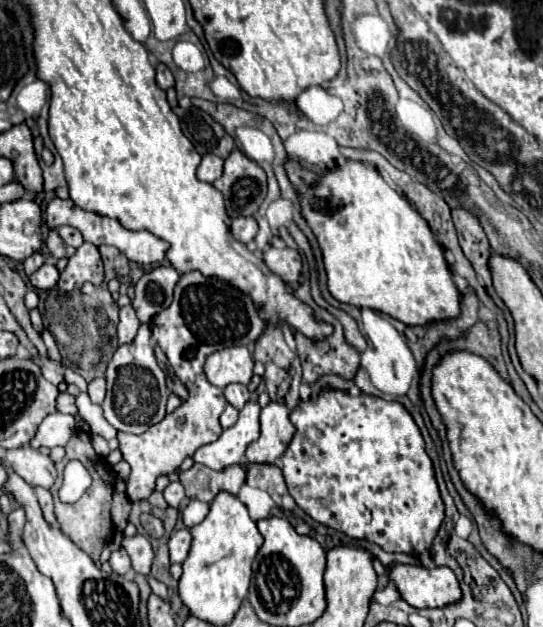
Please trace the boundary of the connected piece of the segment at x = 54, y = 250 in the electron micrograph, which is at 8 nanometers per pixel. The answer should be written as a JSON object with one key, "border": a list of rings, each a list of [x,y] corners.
{"border":[[[52,229],[52,231],[48,233],[48,237],[46,237],[46,247],[48,247],[48,251],[50,251],[50,255],[52,255],[54,259],[70,257],[70,255],[74,253],[74,249],[68,247],[68,245],[60,239],[60,235],[58,235],[54,229]]]}

